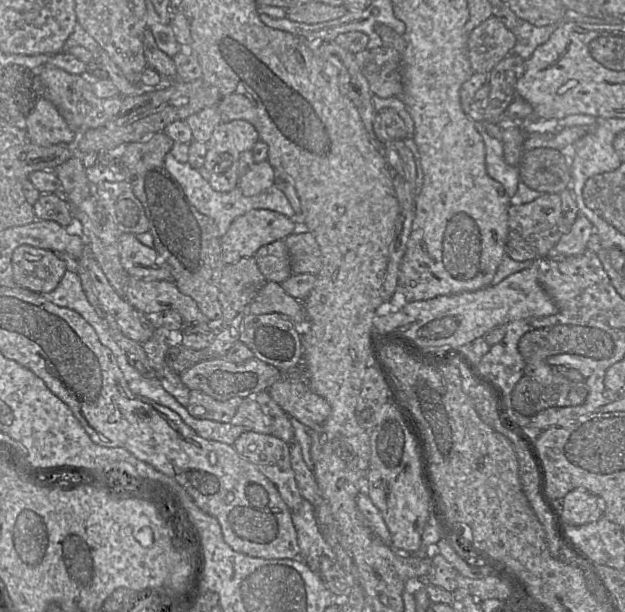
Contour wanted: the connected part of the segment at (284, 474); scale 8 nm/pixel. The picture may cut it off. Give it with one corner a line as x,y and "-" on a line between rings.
245,431
235,440
233,447
276,486
291,511
299,508
303,497
291,466
288,443
272,434

